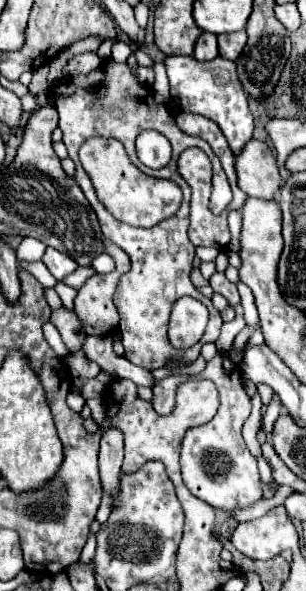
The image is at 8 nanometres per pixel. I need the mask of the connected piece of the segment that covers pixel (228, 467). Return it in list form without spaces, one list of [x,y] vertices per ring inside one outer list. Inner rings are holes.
[[[218,351],[206,365],[206,369],[198,375],[170,375],[162,381],[158,381],[152,387],[152,405],[156,413],[168,415],[174,407],[174,391],[178,383],[182,383],[186,377],[206,377],[216,383],[220,391],[220,409],[216,417],[204,425],[190,427],[182,441],[182,455],[180,455],[180,467],[182,467],[182,479],[192,495],[202,499],[204,503],[212,505],[214,509],[220,509],[224,513],[238,509],[244,509],[256,501],[262,499],[264,487],[258,473],[258,463],[250,455],[244,439],[242,439],[242,425],[250,415],[250,397],[244,391],[242,385],[242,373],[240,367],[228,357],[228,353]]]

